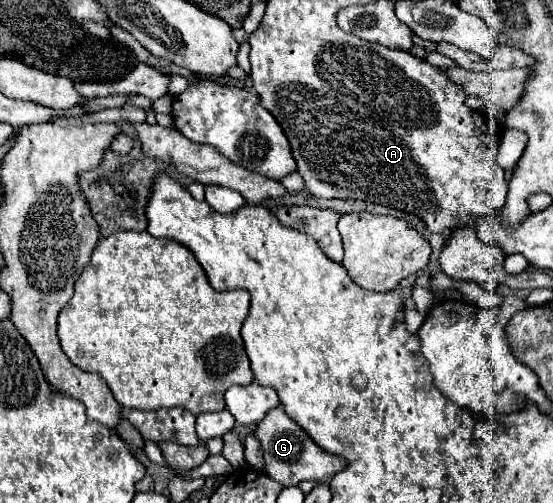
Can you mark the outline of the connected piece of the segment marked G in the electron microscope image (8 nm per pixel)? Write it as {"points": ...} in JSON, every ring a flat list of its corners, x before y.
{"points":[[281,405,277,409,271,409,271,413,267,413,267,417,253,429,253,433,255,437,259,437,263,445,263,461,265,461,263,471,283,487,295,487,301,481,315,481,315,483,327,481,329,477,345,469,343,465,345,461,341,457,321,451,321,447,317,447,307,437,307,433,289,419,289,415]]}

